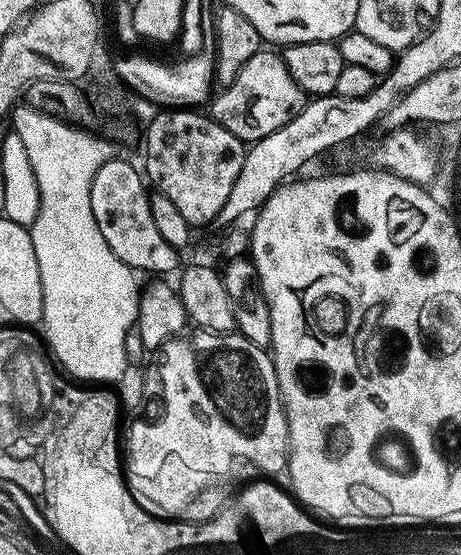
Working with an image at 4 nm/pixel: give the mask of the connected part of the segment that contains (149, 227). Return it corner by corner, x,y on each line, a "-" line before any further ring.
115,156
111,161
105,162
95,174
92,191
89,193
93,216
102,234
105,235
110,250
131,270
140,274
167,275
163,273
171,273
175,268
180,268
180,250
165,243
161,231
157,231
157,219
153,219
151,206
152,190
140,166
130,165
122,159
122,156

